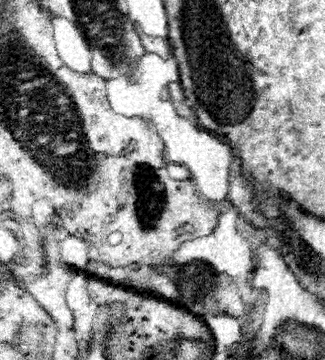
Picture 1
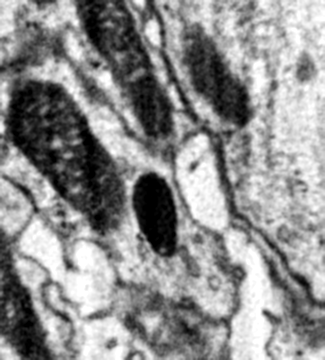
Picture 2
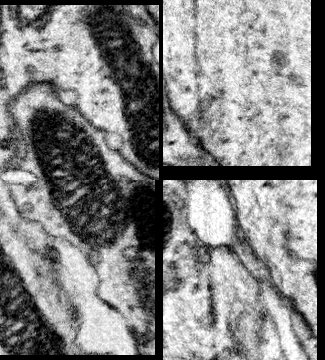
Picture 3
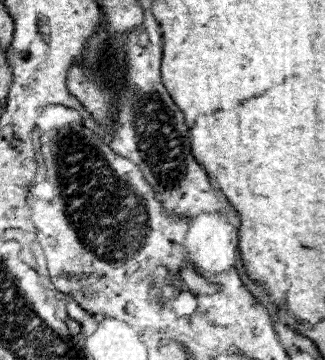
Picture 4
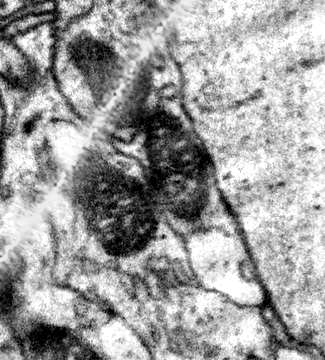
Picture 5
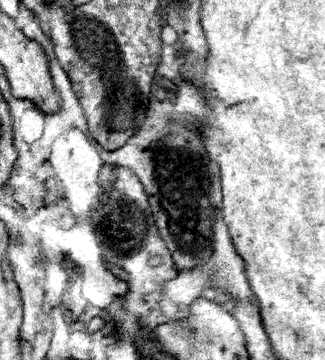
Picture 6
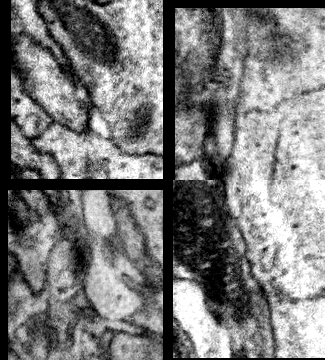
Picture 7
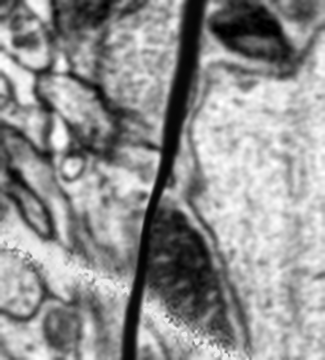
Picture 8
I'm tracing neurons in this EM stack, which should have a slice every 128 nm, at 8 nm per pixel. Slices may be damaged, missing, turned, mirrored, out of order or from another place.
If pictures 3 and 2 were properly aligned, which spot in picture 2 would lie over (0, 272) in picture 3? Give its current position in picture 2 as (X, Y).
(11, 284)

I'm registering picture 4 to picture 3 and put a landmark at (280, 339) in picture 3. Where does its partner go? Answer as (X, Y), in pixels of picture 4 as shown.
(282, 335)

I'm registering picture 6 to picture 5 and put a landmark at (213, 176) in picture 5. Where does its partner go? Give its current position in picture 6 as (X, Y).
(215, 180)

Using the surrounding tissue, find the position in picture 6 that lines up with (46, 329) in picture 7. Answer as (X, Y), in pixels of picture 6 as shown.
(42, 326)

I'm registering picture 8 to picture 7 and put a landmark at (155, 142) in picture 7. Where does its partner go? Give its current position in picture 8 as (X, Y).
(155, 139)

